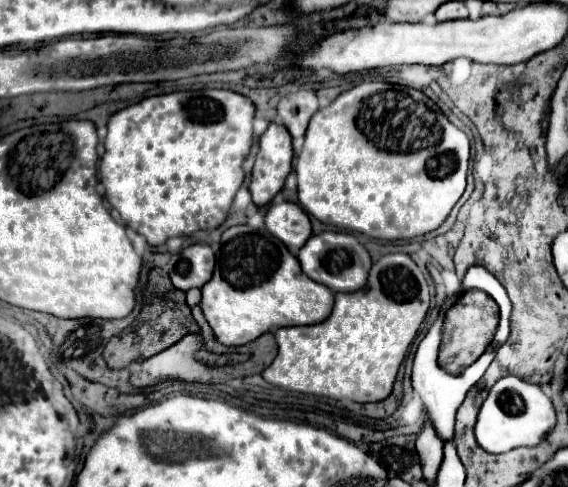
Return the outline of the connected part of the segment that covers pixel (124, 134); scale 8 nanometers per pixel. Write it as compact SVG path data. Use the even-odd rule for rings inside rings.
M228 89L174 91L142 99L114 113L108 121L100 179L106 185L106 199L120 213L124 225L144 235L150 245L162 245L176 235L220 227L244 181L242 163L252 147L254 113L256 107L246 95Z

